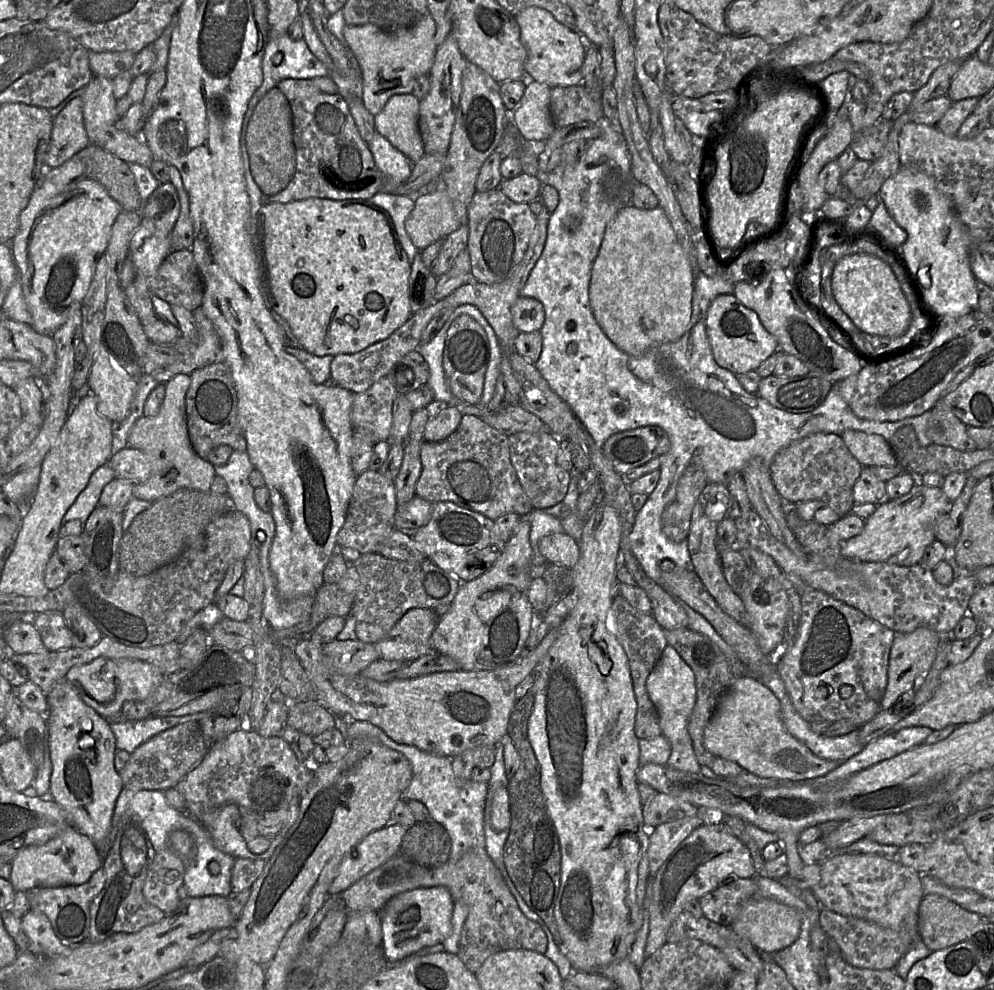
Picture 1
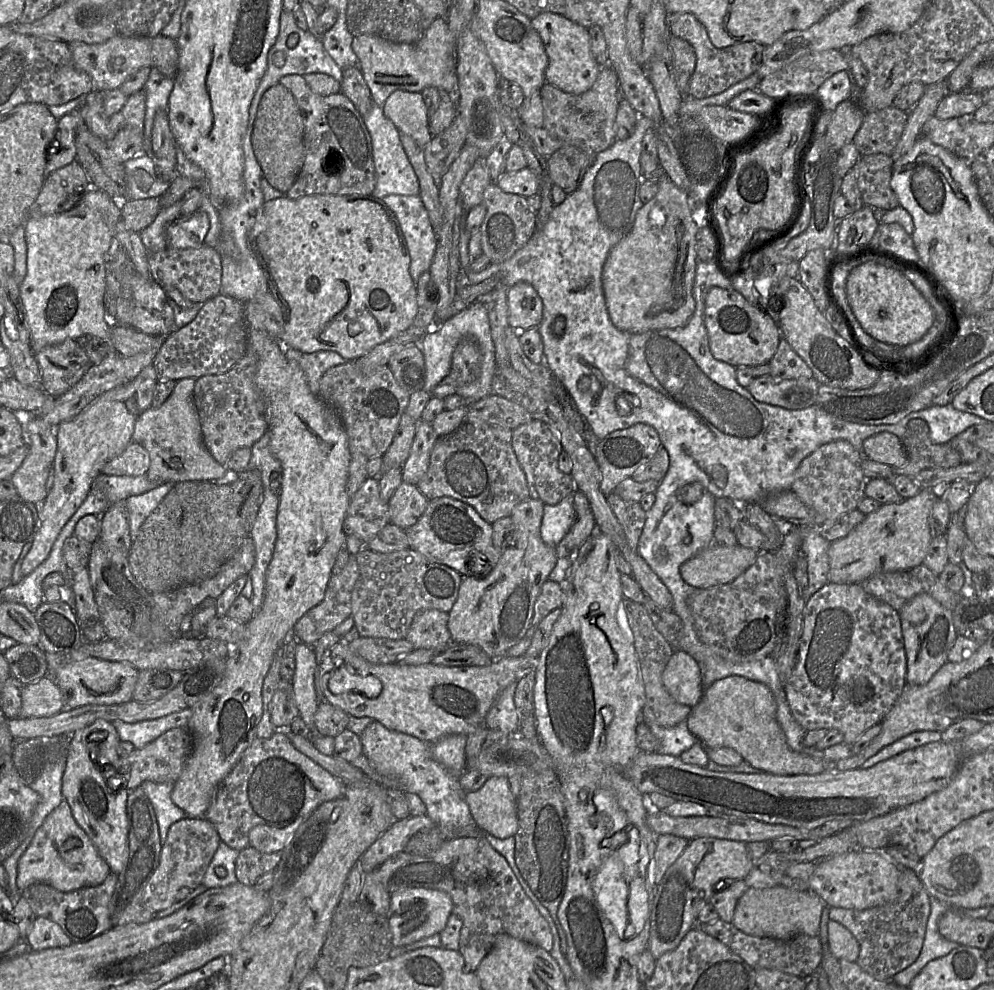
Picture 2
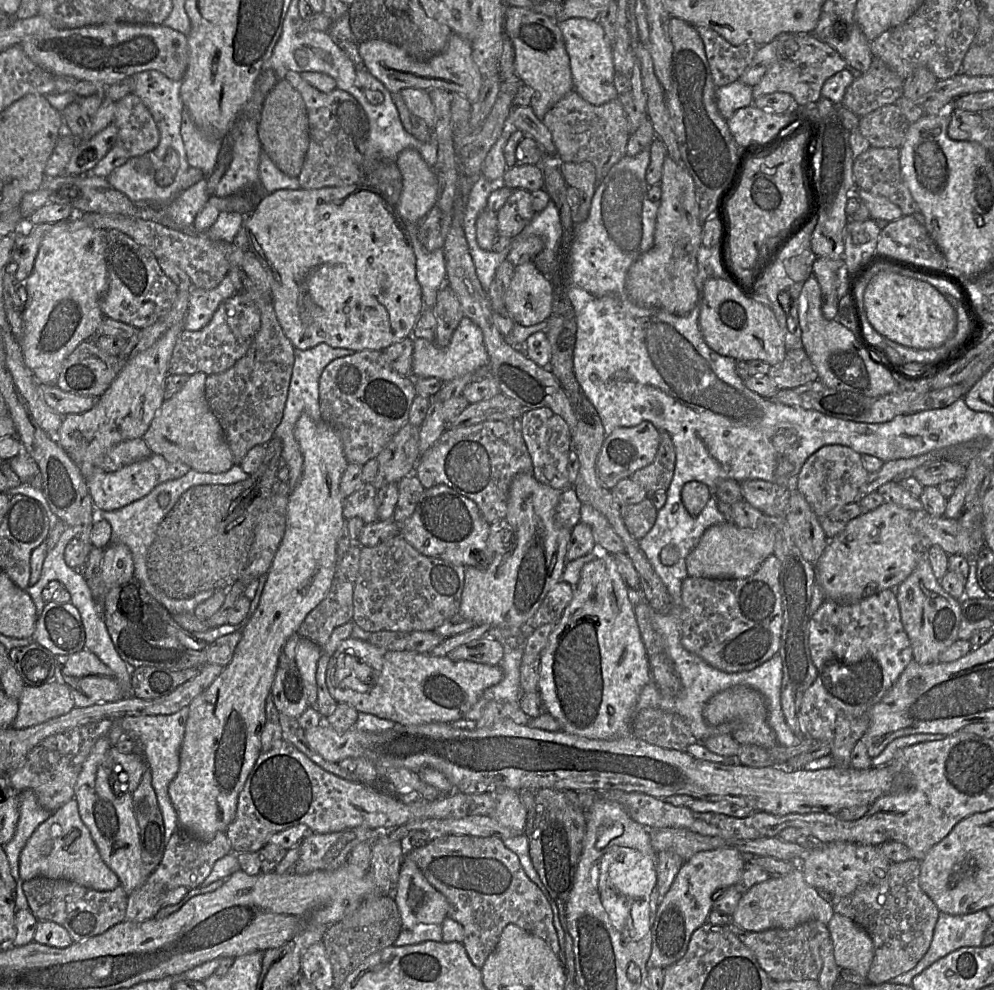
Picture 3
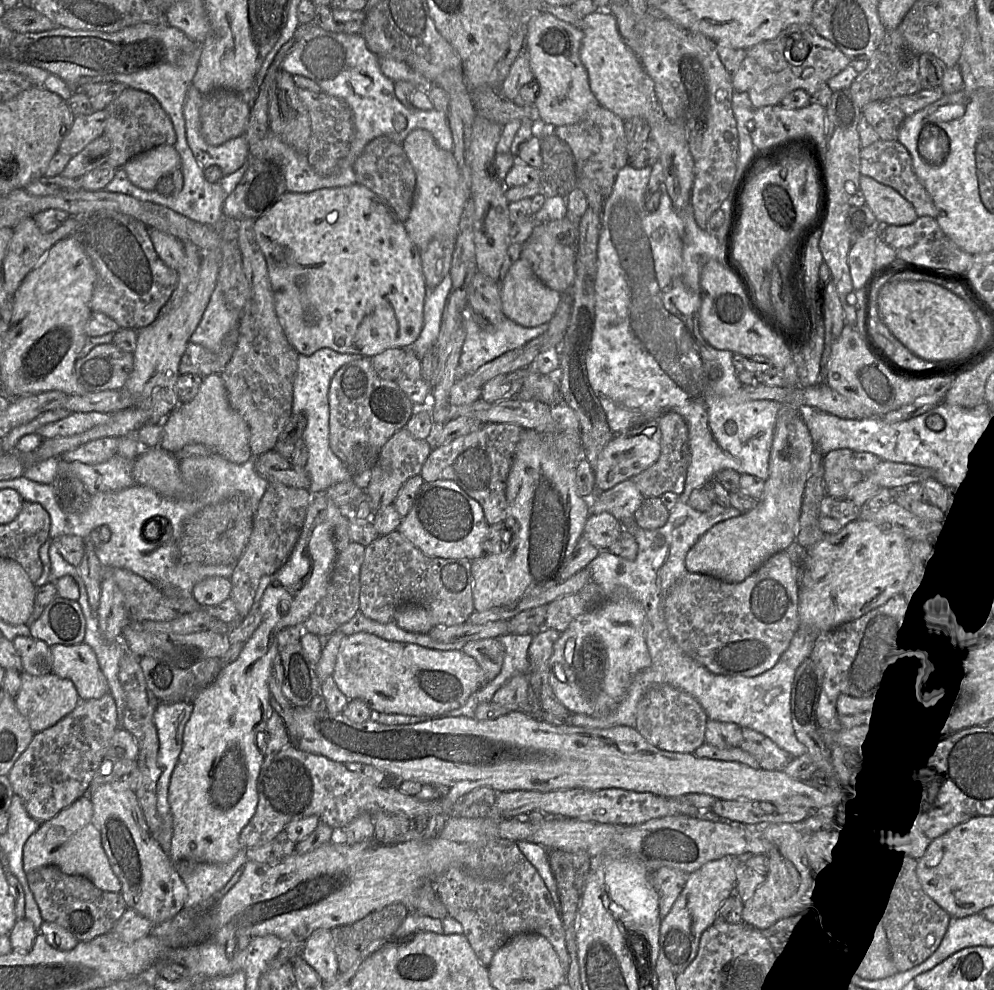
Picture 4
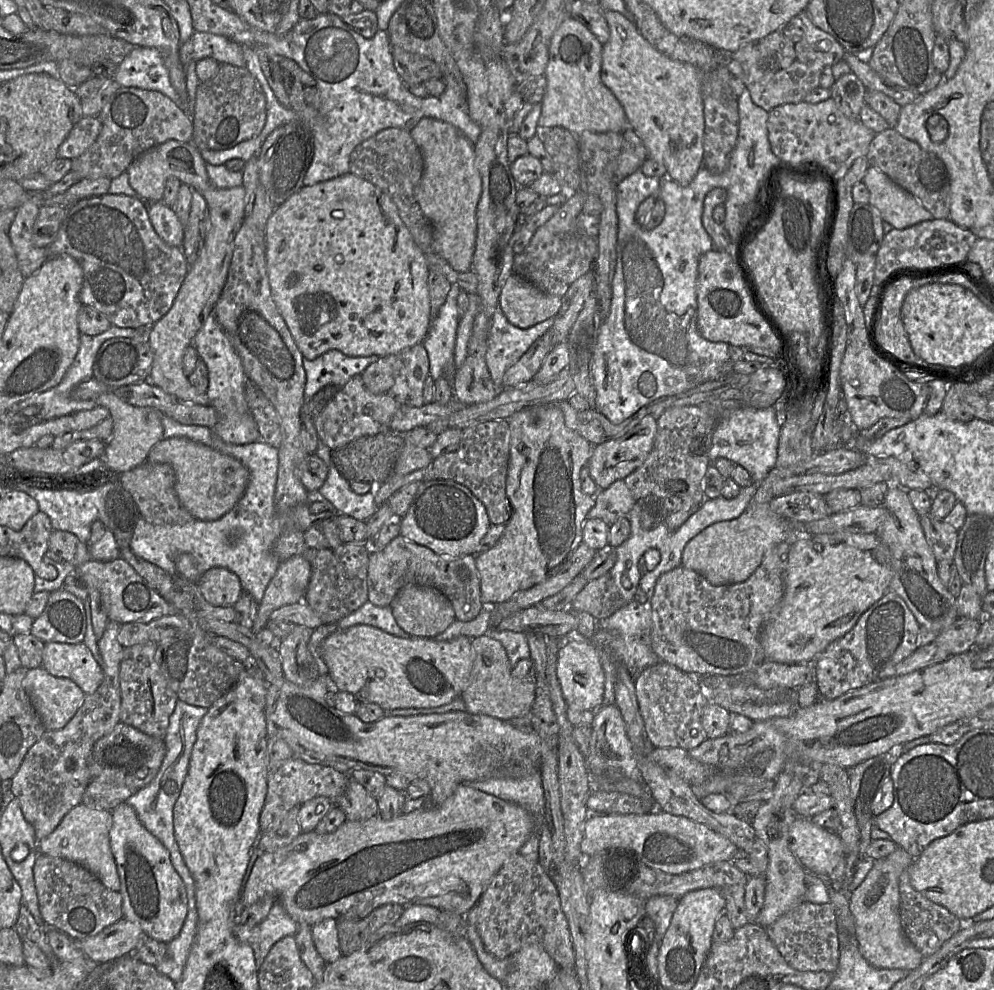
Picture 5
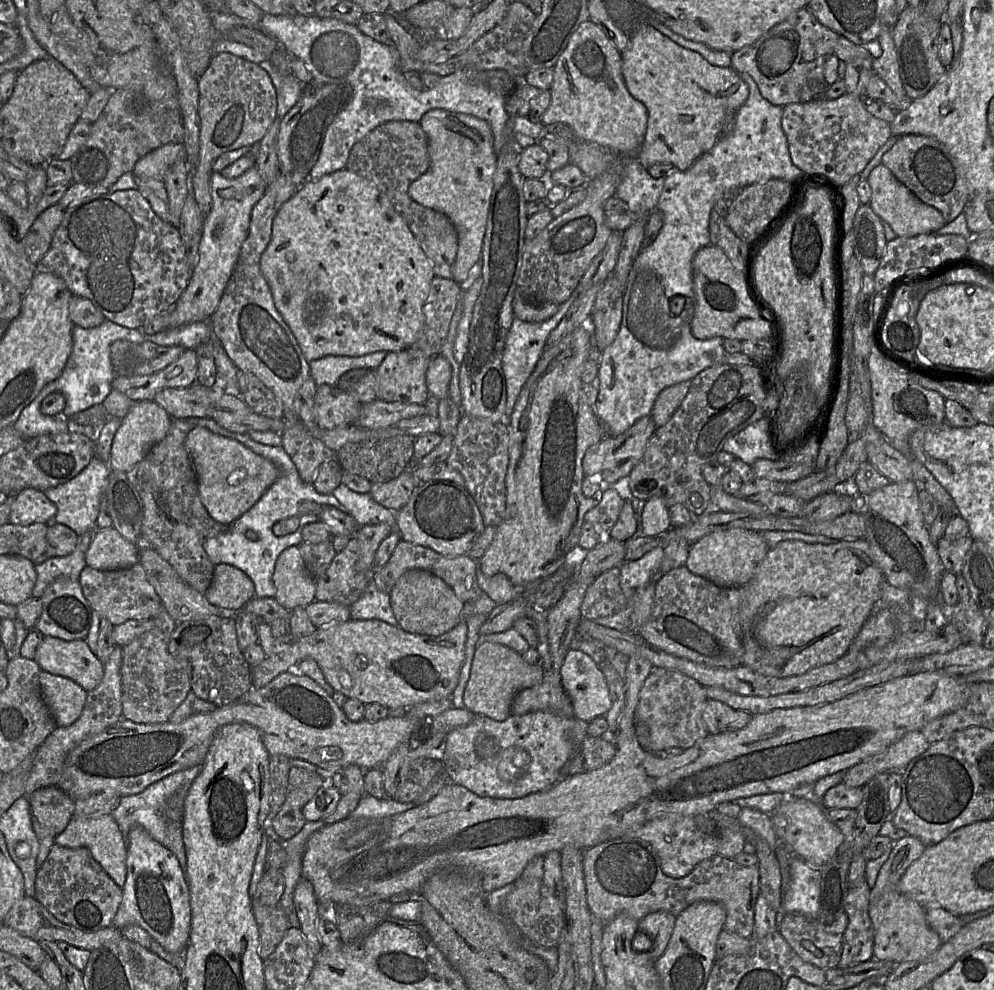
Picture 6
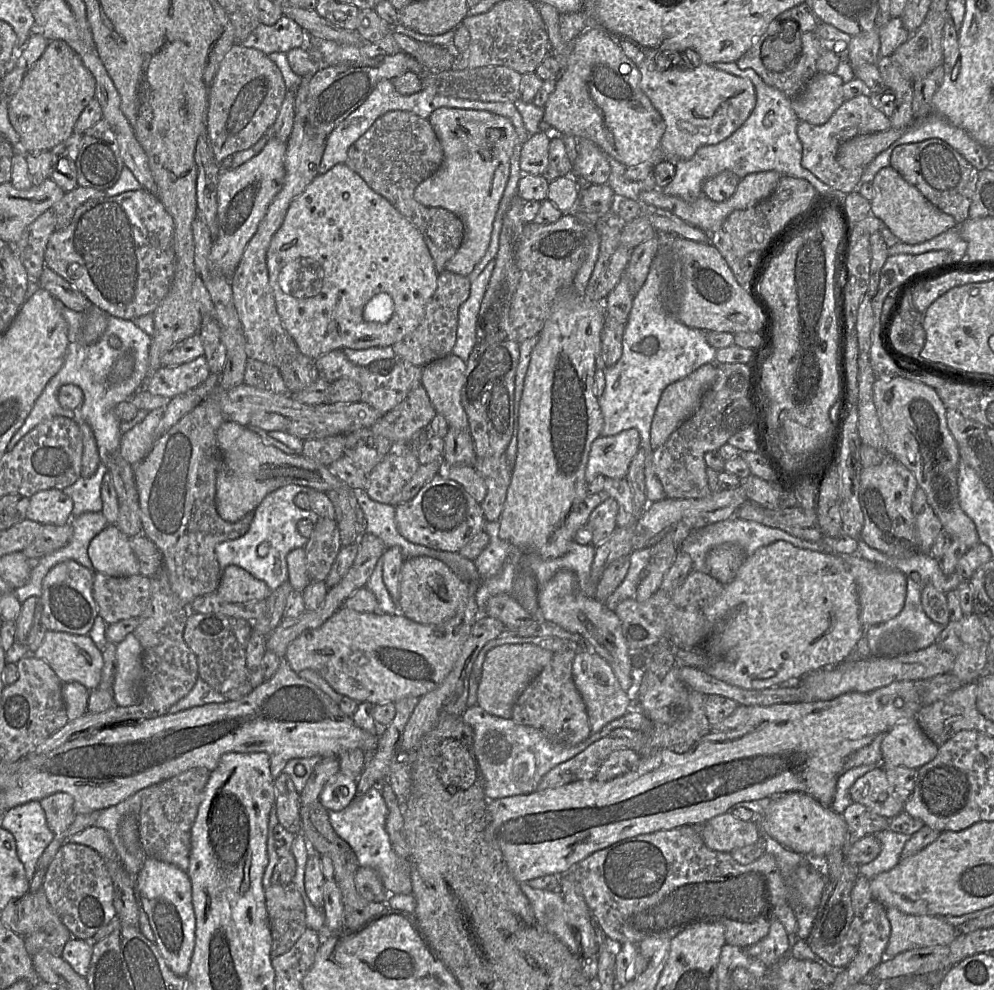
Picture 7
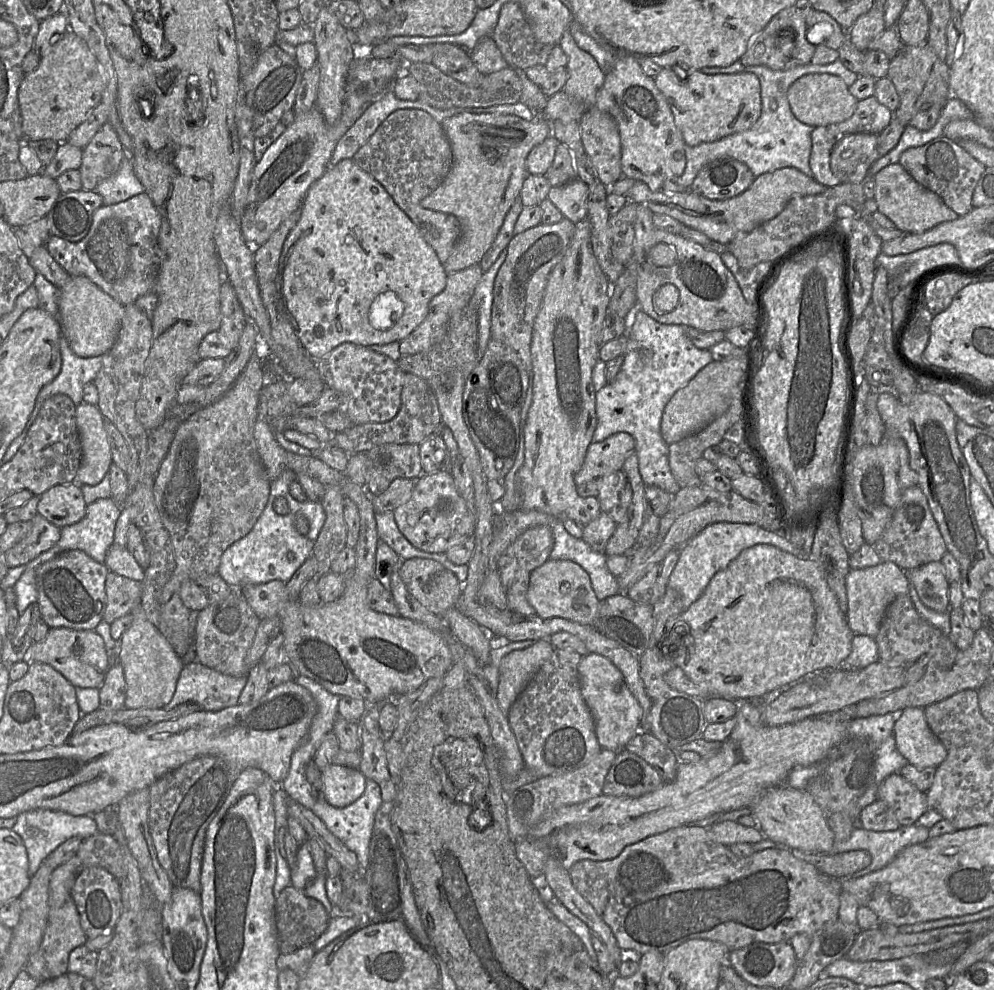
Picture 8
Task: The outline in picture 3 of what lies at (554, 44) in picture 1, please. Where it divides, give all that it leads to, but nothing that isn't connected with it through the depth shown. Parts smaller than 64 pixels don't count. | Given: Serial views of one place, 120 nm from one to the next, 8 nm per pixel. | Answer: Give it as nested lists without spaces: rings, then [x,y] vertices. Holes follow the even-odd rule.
[[[570,18],[558,21],[565,48],[570,60],[573,91],[592,105],[603,105],[617,98],[614,86],[612,46],[606,41],[602,26],[597,20]]]

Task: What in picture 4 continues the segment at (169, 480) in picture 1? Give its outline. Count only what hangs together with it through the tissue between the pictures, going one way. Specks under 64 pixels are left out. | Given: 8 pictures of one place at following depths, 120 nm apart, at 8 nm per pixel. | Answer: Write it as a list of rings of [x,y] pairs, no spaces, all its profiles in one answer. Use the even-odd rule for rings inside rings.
[[[219,374],[202,378],[197,395],[187,403],[180,403],[162,421],[163,433],[160,447],[174,453],[189,444],[203,444],[213,454],[230,462],[241,464],[253,455],[250,451],[250,429],[243,417],[230,405],[224,383]]]

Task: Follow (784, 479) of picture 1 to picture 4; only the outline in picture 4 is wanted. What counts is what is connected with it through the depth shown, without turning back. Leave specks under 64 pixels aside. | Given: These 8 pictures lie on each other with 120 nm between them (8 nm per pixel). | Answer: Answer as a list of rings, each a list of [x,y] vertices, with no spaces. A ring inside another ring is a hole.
[[[836,449],[823,457],[826,495],[845,499],[848,491],[865,477],[853,467],[852,453],[850,449]]]

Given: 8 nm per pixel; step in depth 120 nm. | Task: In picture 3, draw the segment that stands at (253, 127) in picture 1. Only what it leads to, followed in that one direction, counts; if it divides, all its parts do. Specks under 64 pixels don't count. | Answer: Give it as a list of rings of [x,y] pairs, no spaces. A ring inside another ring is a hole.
[[[279,80],[266,96],[257,127],[262,151],[286,175],[298,177],[309,147],[309,124],[301,94],[286,80]]]

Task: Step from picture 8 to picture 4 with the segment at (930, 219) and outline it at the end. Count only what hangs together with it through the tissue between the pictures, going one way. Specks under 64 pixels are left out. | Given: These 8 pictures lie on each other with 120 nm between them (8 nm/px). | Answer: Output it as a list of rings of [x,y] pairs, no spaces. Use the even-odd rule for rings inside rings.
[[[861,175],[859,190],[876,219],[888,225],[903,226],[914,222],[918,216],[914,207],[893,188]]]

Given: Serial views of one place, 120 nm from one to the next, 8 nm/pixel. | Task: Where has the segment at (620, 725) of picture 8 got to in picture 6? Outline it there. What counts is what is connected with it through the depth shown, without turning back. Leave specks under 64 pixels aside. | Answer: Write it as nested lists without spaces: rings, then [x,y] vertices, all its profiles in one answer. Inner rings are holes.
[[[570,649],[559,672],[563,688],[572,701],[574,716],[586,722],[604,717],[612,703],[604,673],[595,660],[580,650]]]

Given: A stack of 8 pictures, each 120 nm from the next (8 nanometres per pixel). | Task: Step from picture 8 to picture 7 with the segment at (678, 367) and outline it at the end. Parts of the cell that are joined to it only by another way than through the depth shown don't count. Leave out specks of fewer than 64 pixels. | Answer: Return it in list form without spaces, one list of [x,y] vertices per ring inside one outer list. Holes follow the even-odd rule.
[[[660,254],[655,256],[645,283],[634,296],[628,320],[622,336],[622,355],[619,361],[604,369],[605,388],[598,398],[603,416],[602,437],[615,436],[628,429],[637,429],[640,448],[645,452],[644,477],[649,503],[666,498],[663,486],[655,474],[650,430],[652,420],[663,390],[701,366],[715,363],[716,349],[706,339],[706,331],[694,329],[677,318],[677,298],[669,288],[671,275],[670,259]]]

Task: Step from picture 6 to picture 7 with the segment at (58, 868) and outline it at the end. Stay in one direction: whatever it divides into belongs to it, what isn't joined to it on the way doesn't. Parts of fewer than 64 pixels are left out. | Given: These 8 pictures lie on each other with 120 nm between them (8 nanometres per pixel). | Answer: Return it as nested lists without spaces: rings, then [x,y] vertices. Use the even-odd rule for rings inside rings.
[[[68,841],[63,843],[45,871],[42,889],[55,913],[70,930],[72,938],[91,940],[97,932],[117,917],[112,879],[102,857],[89,846]]]

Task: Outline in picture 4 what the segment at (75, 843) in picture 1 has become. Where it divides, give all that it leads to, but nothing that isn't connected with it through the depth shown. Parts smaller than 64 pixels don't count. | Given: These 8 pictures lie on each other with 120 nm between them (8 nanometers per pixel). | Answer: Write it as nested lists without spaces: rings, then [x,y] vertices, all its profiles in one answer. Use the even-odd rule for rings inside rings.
[[[86,795],[77,799],[70,806],[61,810],[54,818],[41,823],[39,829],[29,837],[23,848],[23,868],[27,873],[32,870],[53,865],[68,875],[82,875],[87,877],[97,888],[108,892],[120,892],[121,882],[113,873],[108,857],[101,843],[101,835],[93,822],[93,806]]]

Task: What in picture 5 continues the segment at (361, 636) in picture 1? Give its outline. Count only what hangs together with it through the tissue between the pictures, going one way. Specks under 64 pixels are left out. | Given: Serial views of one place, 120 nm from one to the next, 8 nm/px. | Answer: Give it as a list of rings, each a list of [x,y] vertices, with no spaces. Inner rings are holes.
[[[401,535],[391,540],[382,550],[370,551],[367,573],[369,602],[379,607],[389,606],[398,591],[410,584],[433,587],[443,593],[453,606],[456,620],[472,620],[482,609],[475,555],[445,558]]]

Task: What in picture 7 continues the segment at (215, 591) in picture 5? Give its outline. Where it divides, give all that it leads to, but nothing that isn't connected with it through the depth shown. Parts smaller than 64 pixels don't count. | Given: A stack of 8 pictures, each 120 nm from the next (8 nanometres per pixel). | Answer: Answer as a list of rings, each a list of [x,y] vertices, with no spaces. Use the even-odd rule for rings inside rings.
[[[230,565],[222,570],[216,593],[225,602],[244,603],[267,599],[272,591],[243,568]]]

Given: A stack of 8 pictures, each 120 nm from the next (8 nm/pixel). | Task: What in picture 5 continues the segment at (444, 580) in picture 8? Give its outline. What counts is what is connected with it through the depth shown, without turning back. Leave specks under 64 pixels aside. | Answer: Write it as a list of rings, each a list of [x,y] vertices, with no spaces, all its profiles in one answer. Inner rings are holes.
[[[429,586],[402,587],[390,607],[397,624],[413,637],[433,638],[456,620],[449,599]]]

